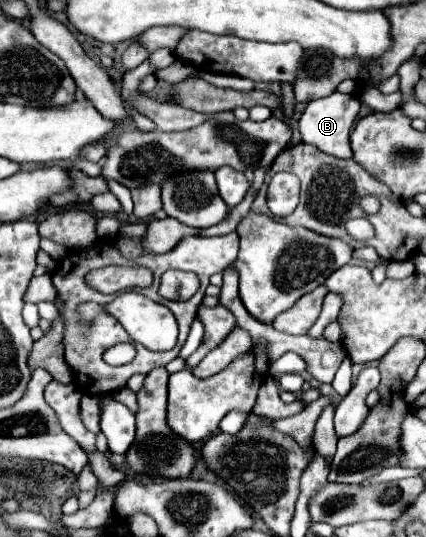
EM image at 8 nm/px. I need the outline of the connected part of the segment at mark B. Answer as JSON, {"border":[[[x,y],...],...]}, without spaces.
{"border":[[[333,92],[327,98],[311,102],[305,108],[305,112],[301,114],[301,118],[299,118],[299,130],[301,130],[303,142],[313,144],[319,150],[323,150],[327,154],[333,154],[337,158],[343,158],[343,160],[353,158],[351,146],[349,146],[349,132],[351,132],[353,120],[359,114],[359,108],[361,108],[361,100],[359,98],[349,96],[349,94],[339,94],[339,92]]]}

